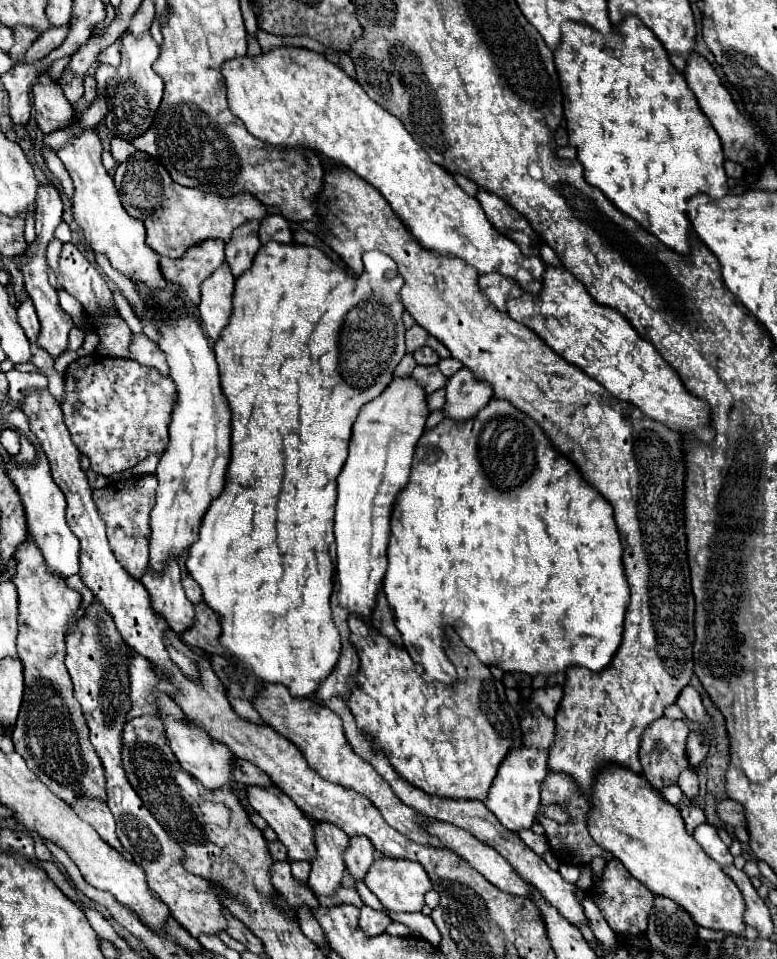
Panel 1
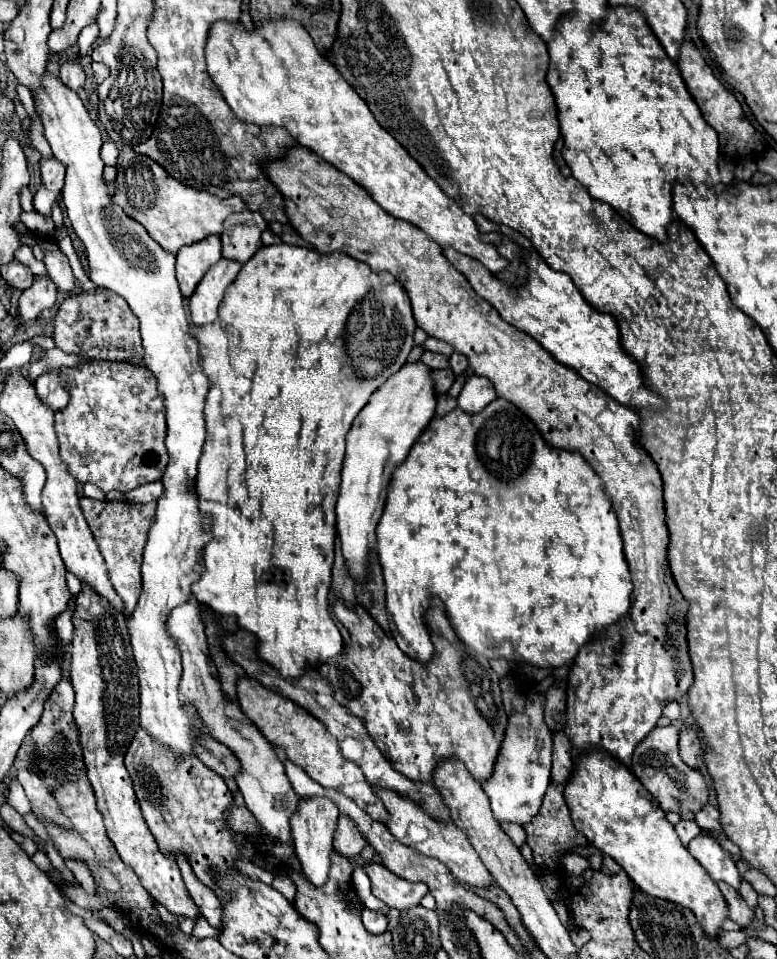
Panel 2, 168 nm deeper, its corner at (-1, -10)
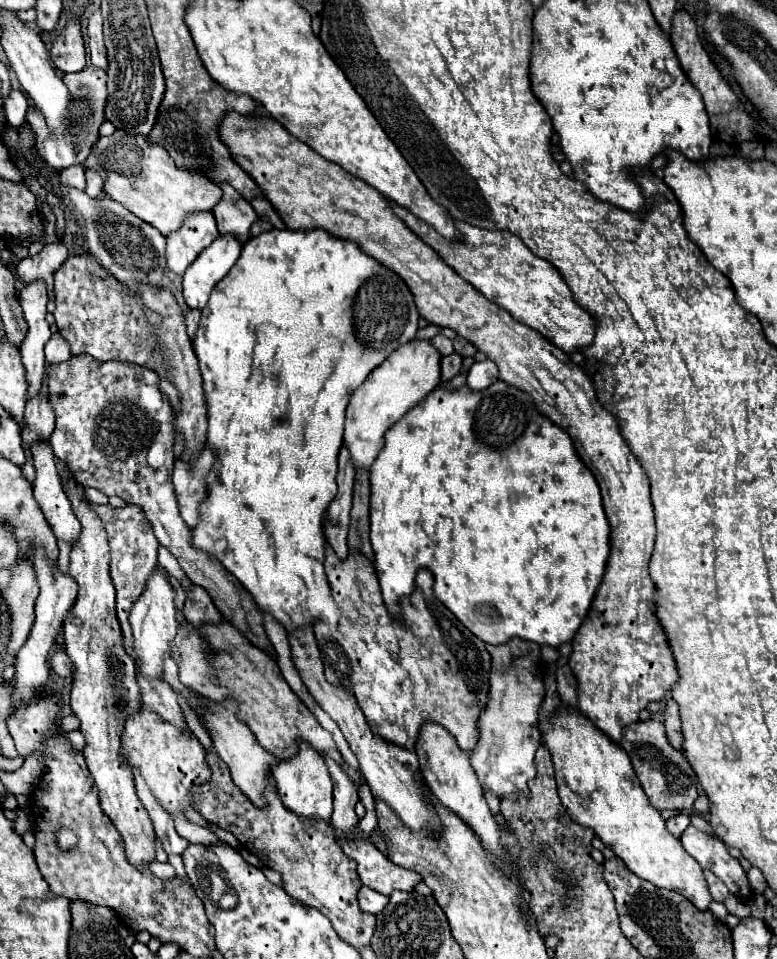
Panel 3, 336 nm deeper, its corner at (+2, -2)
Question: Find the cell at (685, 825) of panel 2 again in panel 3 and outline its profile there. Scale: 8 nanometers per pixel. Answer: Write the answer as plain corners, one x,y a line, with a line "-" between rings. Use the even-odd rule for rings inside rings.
676,815
676,817
670,817
670,819
666,821
666,829
668,829
674,837
680,837
682,831
684,831
688,825
690,825
688,815

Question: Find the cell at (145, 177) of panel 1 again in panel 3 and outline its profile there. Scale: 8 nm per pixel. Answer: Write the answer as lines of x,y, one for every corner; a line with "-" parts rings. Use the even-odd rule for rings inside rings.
114,131
110,137
100,137
92,155
84,161
84,171
94,169
104,179
104,193
124,205
142,221
156,227
162,235
180,227
184,215
194,211
212,211
220,201
222,189
198,171
178,169
168,151
158,143
150,143
146,135

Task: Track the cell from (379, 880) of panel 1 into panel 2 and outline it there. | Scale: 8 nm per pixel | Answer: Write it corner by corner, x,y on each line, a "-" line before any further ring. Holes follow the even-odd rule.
367,863
365,871
371,879
373,895
393,909
399,909
399,911
411,909
419,905
421,899
429,893
425,883
413,883
413,881
395,877
381,863

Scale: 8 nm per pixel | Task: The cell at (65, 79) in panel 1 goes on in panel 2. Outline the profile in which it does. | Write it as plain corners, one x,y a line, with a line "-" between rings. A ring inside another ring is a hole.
65,63
61,65
61,77
59,77
69,89
79,91
85,83
85,71
81,69
79,63

